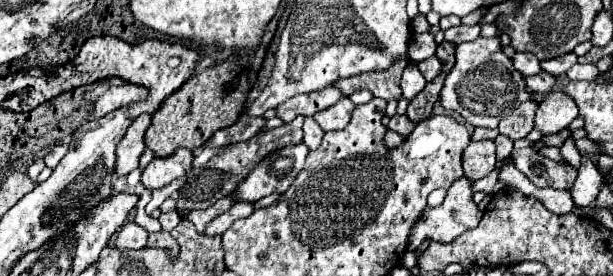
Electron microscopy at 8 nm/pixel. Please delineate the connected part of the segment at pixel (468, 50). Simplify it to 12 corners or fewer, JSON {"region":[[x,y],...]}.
{"region":[[499,34],[459,44],[439,100],[497,128],[531,98]]}

